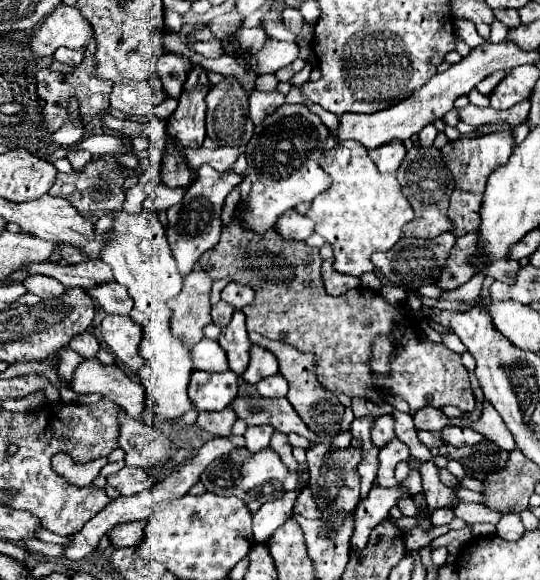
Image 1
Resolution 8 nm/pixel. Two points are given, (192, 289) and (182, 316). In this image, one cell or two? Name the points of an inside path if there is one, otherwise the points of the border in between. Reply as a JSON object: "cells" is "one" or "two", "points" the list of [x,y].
{"cells":"one","points":[[187,301]]}

